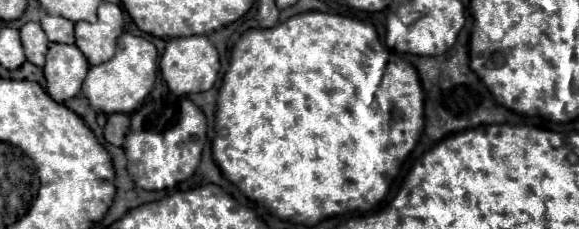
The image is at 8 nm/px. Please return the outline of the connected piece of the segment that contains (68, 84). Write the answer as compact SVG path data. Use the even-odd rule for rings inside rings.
M51 44L47 52L47 62L43 66L49 96L57 102L65 102L77 96L87 76L87 70L89 62L77 46Z

